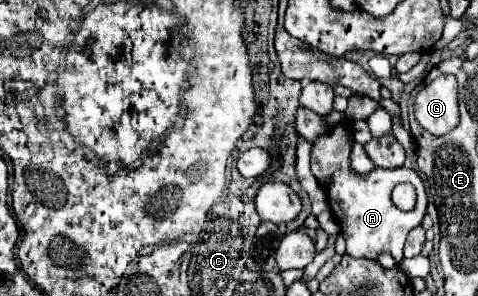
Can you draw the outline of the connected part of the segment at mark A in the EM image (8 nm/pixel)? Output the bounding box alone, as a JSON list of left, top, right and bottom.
[311,121,427,263]

